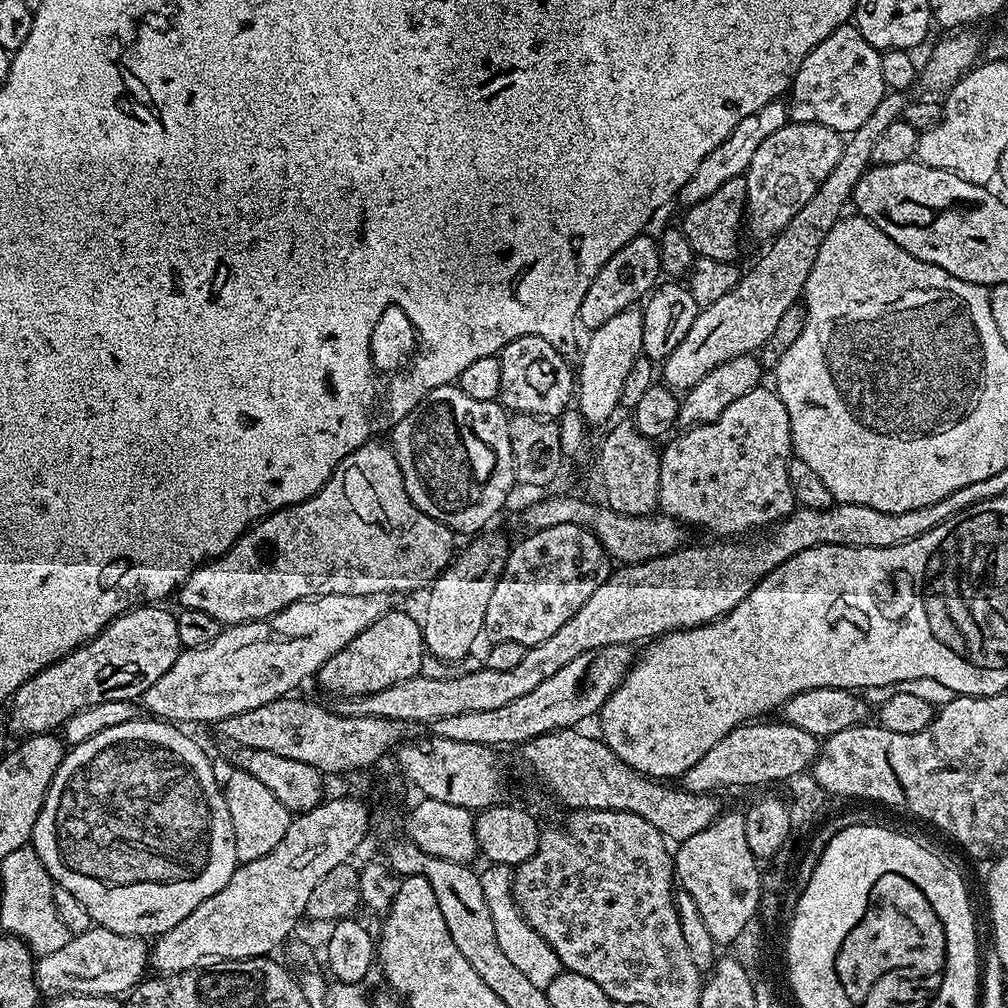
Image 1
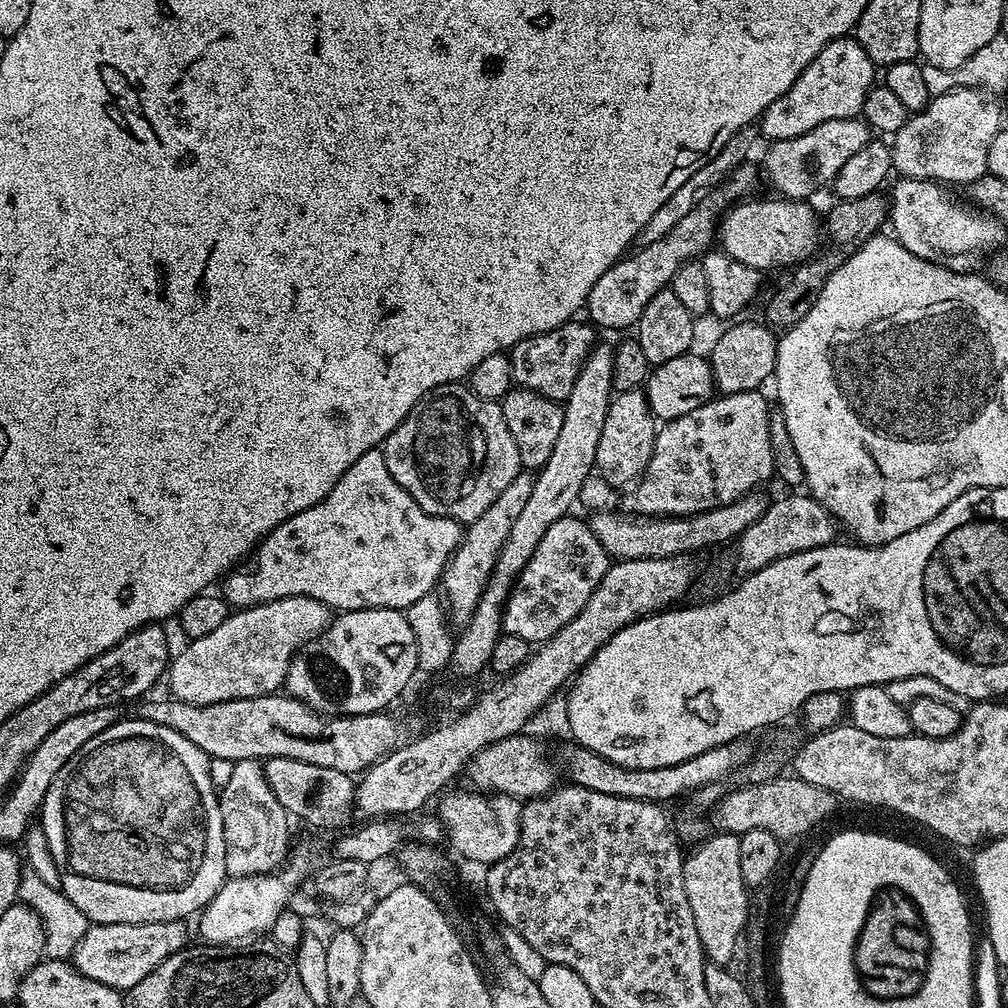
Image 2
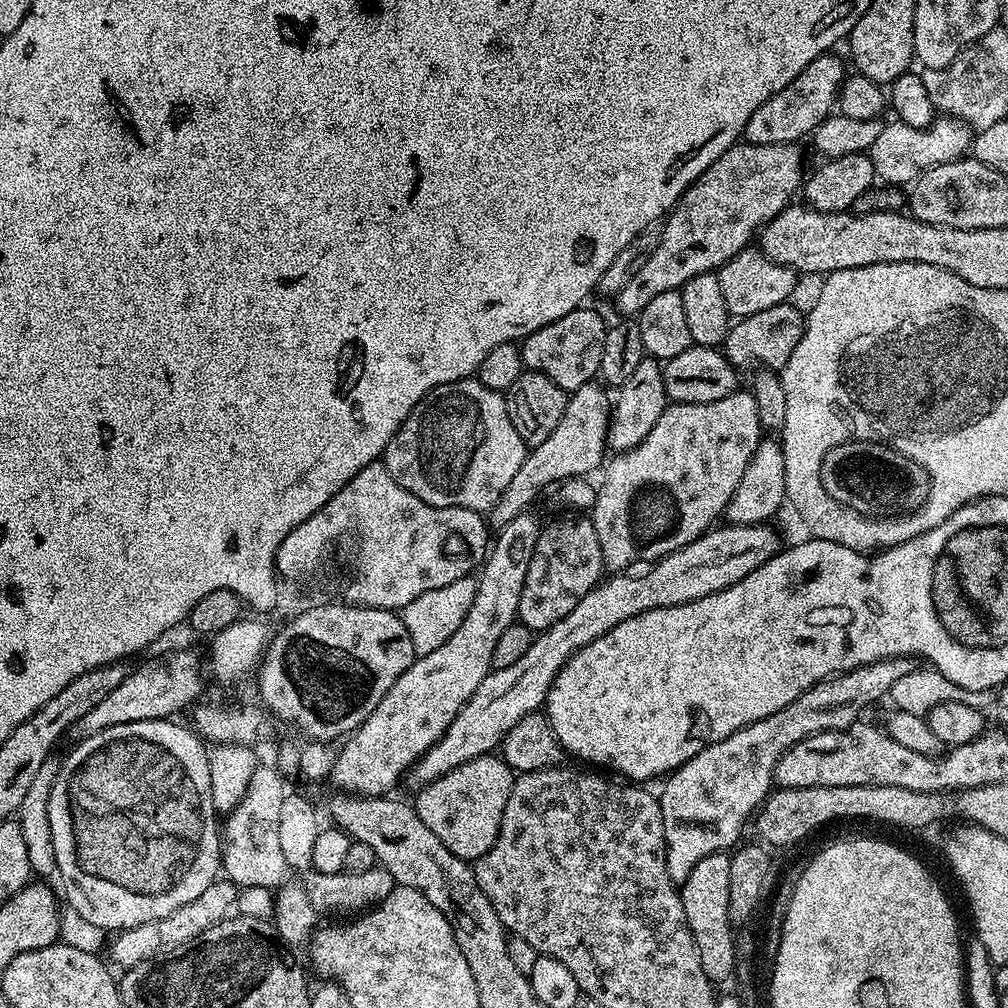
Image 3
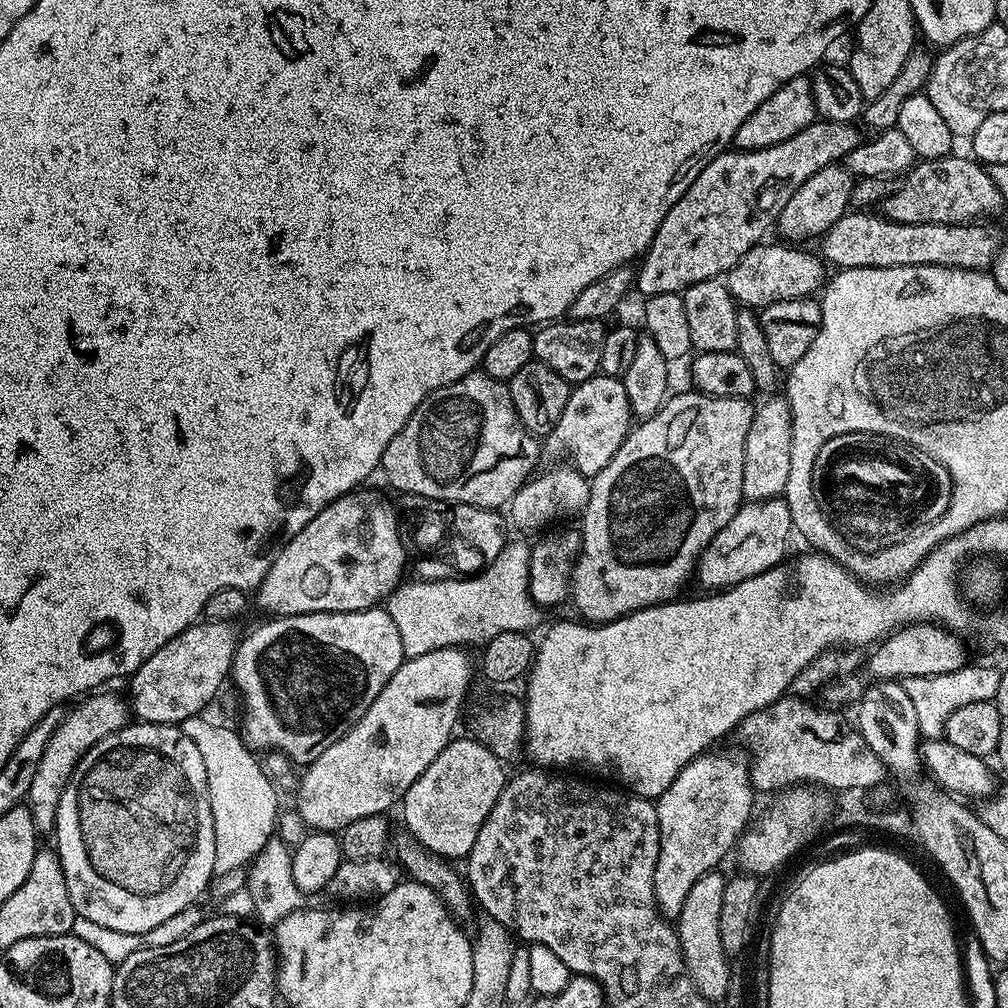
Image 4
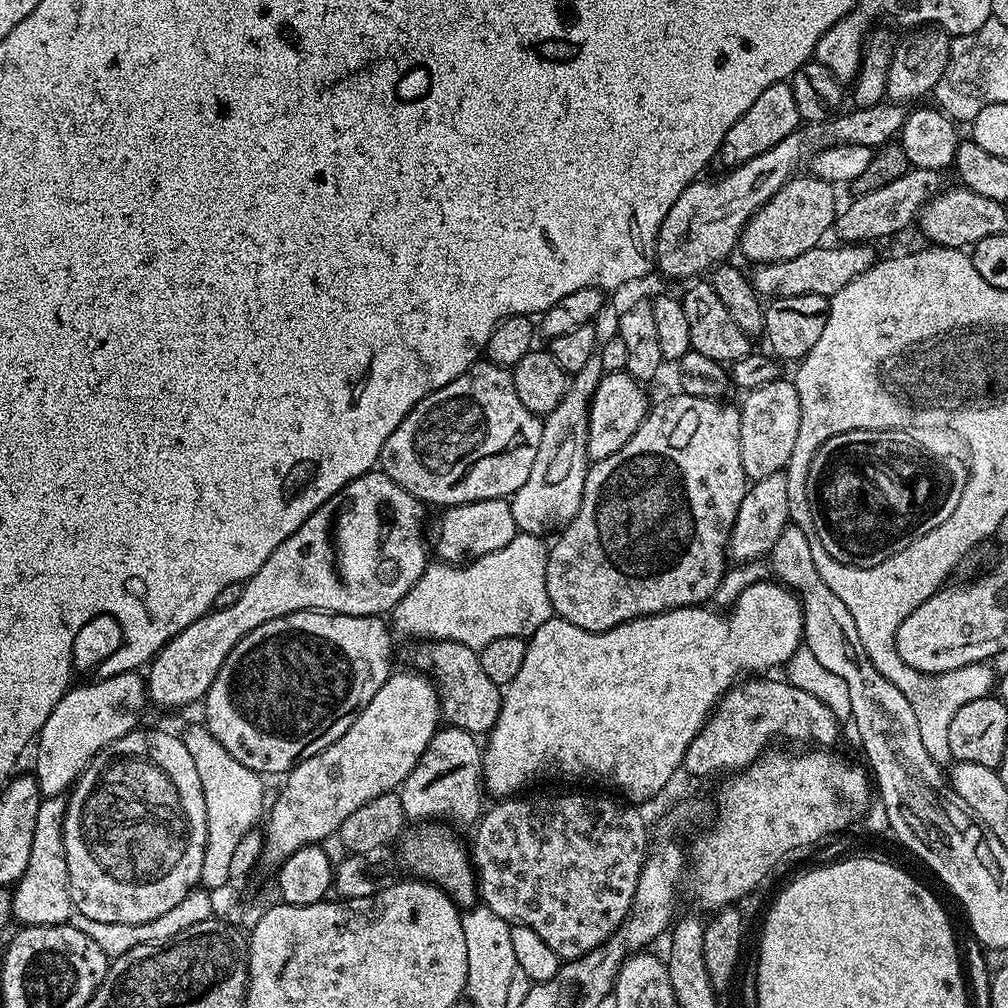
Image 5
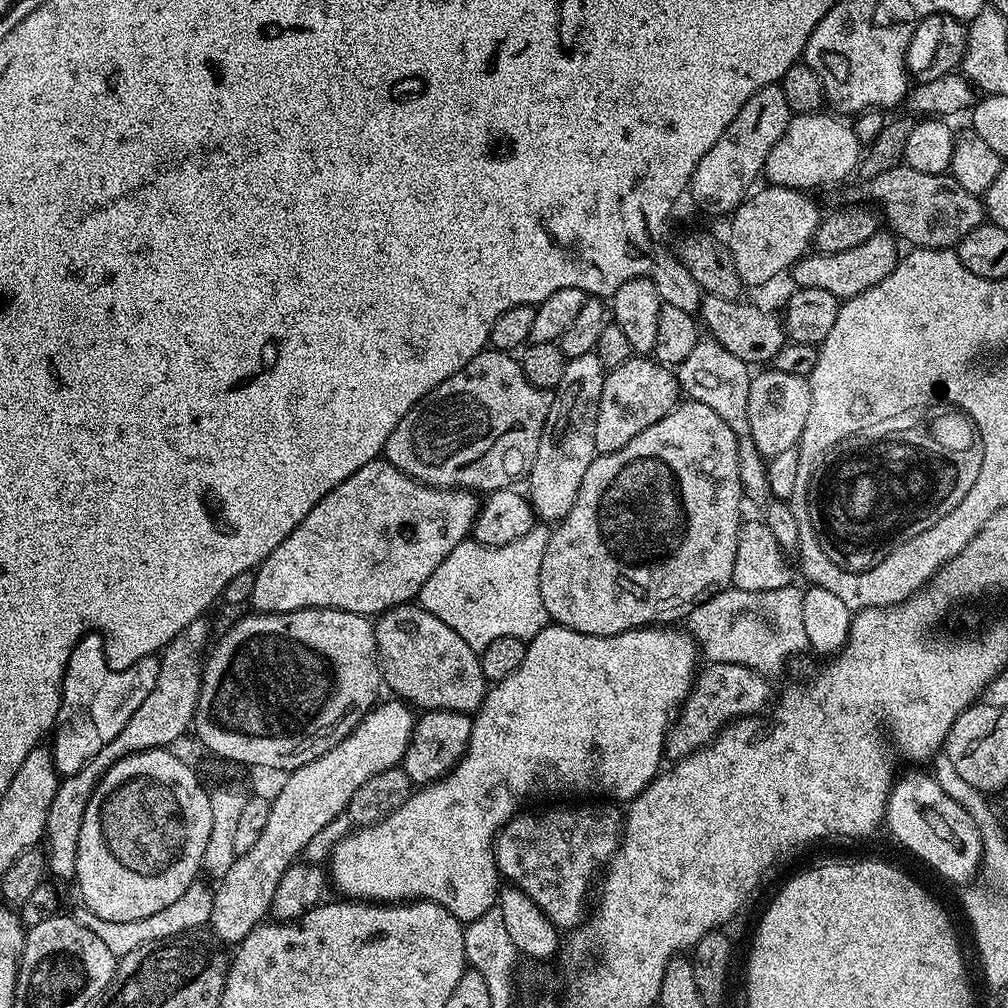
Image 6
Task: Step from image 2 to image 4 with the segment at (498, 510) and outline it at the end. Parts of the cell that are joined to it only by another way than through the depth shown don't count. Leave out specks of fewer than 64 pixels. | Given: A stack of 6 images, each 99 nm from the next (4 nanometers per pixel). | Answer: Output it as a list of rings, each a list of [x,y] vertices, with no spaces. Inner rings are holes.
[[[597,374],[586,382],[575,385],[568,393],[566,410],[562,410],[562,418],[553,426],[542,444],[542,452],[546,457],[559,461],[559,456],[568,456],[567,463],[591,478],[610,462],[610,458],[622,446],[634,424],[630,408],[630,398],[626,398],[626,386],[618,376]]]

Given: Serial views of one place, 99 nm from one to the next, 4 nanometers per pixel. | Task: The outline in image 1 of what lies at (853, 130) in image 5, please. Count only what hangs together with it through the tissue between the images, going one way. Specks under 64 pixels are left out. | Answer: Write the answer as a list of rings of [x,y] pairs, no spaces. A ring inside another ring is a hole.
[[[637,238],[626,242],[626,246],[622,246],[622,250],[614,253],[606,262],[606,266],[598,270],[594,282],[590,282],[590,290],[586,290],[580,307],[579,323],[583,327],[585,324],[585,329],[602,326],[602,322],[614,318],[614,314],[622,314],[622,310],[639,305],[656,287],[662,276],[660,249],[655,239],[644,239]]]

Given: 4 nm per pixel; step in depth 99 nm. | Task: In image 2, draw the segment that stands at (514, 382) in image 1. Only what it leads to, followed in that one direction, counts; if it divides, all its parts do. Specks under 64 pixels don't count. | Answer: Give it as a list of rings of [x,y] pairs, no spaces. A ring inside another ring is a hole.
[[[573,318],[554,330],[534,334],[514,345],[510,350],[513,381],[519,387],[534,390],[551,400],[567,400],[570,390],[574,390],[574,382],[578,382],[578,374],[586,358],[598,343],[597,329],[591,323],[581,320]]]

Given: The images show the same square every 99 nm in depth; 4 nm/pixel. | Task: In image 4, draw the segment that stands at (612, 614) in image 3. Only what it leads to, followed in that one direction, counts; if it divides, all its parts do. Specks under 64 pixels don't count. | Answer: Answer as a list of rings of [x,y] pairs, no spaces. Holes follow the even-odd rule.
[[[784,499],[741,503],[740,509],[734,514],[734,518],[730,518],[730,522],[726,522],[726,526],[722,526],[722,530],[718,530],[716,537],[704,547],[704,552],[697,560],[694,569],[695,579],[697,581],[700,579],[700,584],[704,590],[723,590],[738,582],[746,582],[746,578],[754,578],[754,574],[762,574],[781,563],[789,555],[788,539],[793,539],[793,536],[794,529],[790,510]]]

